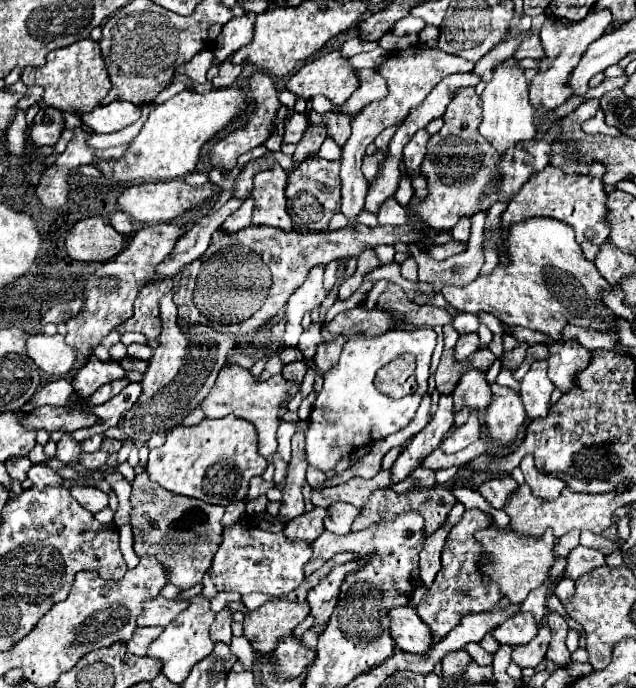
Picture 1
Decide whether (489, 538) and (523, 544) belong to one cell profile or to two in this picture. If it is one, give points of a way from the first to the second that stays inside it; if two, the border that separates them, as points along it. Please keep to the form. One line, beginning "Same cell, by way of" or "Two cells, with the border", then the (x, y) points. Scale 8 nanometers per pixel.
Same cell, by way of (507, 553)

